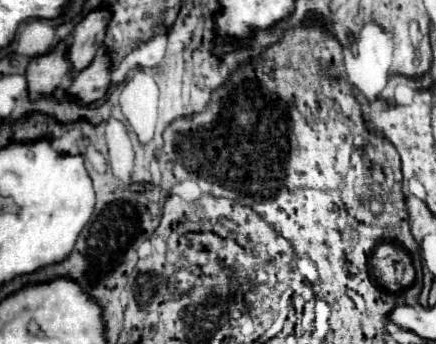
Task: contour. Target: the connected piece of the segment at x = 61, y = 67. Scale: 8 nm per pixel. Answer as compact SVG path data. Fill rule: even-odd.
M59 41L53 51L33 57L27 67L27 81L29 81L29 95L31 99L37 99L41 95L53 93L63 77L69 73L69 59L67 59L67 43Z

